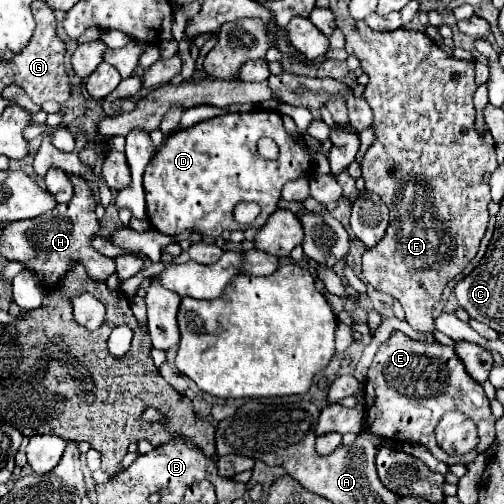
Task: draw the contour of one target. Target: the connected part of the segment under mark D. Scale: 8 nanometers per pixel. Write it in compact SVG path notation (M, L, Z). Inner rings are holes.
M252 110L202 120L192 128L170 134L146 166L144 192L148 222L154 230L170 236L196 228L210 238L220 238L224 230L260 228L276 210L282 186L310 174L310 156L300 142L294 142L286 134L280 112ZM262 136L268 136L278 144L280 156L276 160L266 160L258 154L256 142ZM240 202L256 202L262 208L256 222L240 226L234 220L232 212Z

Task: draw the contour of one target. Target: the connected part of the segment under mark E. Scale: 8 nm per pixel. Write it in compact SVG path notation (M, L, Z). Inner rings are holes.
M394 330L390 338L378 348L374 362L368 370L368 378L364 382L364 408L366 408L366 426L372 434L380 438L390 438L398 442L418 442L424 444L432 456L444 464L468 464L474 456L486 448L490 448L496 440L494 434L494 416L490 410L490 402L484 394L484 388L472 380L456 356L452 346L444 346L440 342L422 342L412 340L410 336ZM444 412L462 412L472 418L478 426L480 442L478 446L464 456L448 456L436 444L434 428Z

